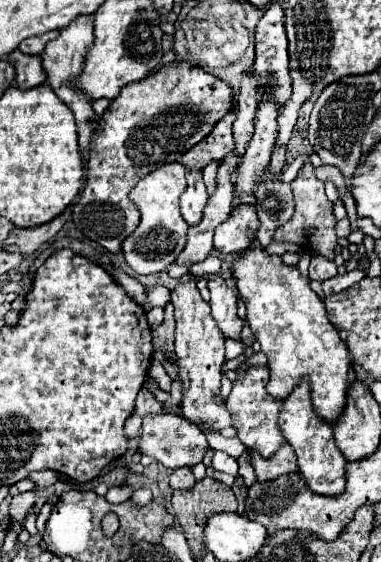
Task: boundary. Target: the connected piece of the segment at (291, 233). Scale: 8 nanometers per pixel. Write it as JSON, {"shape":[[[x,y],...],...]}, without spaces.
{"shape":[[[307,162],[297,178],[291,182],[293,188],[293,200],[295,200],[295,212],[291,216],[291,220],[285,226],[279,226],[273,234],[273,242],[293,242],[297,246],[301,246],[303,250],[311,250],[317,252],[329,260],[335,258],[333,248],[337,244],[337,234],[335,234],[335,224],[337,218],[333,214],[333,202],[329,202],[329,198],[325,196],[325,188],[323,182],[315,178],[313,174],[315,166],[311,162]]]}

